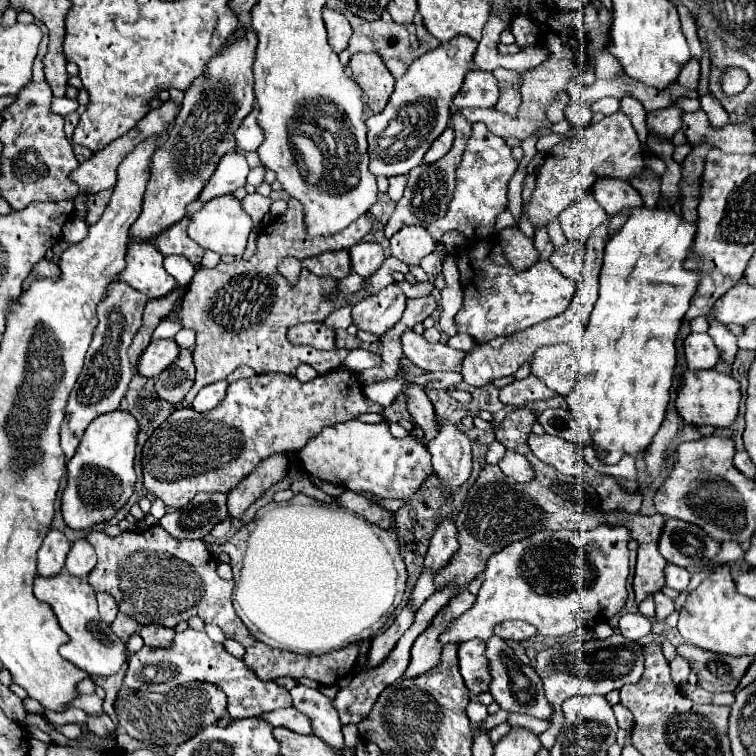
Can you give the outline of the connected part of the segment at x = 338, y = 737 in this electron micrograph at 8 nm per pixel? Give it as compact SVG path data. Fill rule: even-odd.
M302 684L294 686L290 694L294 698L294 708L310 718L314 736L324 740L324 744L328 744L330 748L342 750L344 748L342 730L340 730L342 724L340 724L338 712L332 706L332 700L326 698L320 690L314 690Z

